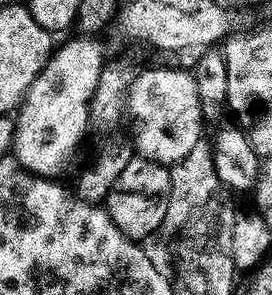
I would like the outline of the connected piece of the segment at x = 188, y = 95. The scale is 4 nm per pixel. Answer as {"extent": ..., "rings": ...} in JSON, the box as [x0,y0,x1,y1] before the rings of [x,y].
{"extent":[126,66,206,164],"rings":[[[164,66],[158,67],[157,70],[144,70],[141,74],[139,71],[133,77],[132,87],[128,89],[126,95],[126,114],[130,119],[130,138],[134,143],[135,153],[142,158],[152,158],[155,162],[173,164],[189,155],[190,150],[198,144],[202,139],[200,129],[205,129],[206,123],[198,100],[198,84],[195,73],[184,68]]]}

